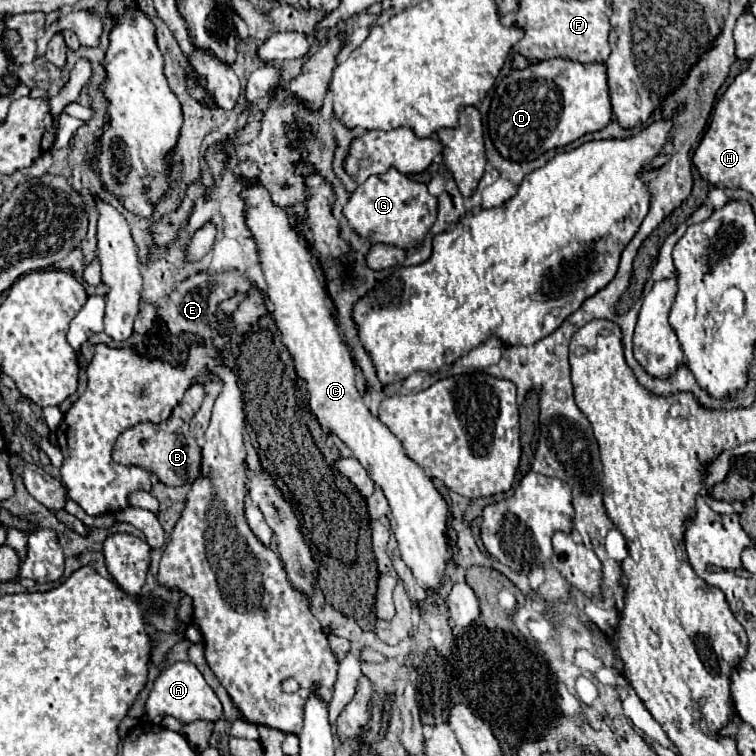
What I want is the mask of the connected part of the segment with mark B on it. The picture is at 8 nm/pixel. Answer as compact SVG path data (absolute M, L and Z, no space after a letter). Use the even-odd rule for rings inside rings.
M194 384L186 390L182 402L174 408L172 416L164 420L162 424L152 422L140 422L122 432L116 440L112 458L118 464L136 464L160 478L166 486L182 486L192 484L200 476L200 464L202 464L202 450L198 448L194 436L190 434L190 420L194 412L198 412L204 398L202 384Z

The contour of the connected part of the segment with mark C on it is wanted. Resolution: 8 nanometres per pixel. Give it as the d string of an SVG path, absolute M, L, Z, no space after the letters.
M252 160L238 162L234 168L242 184L242 198L246 200L246 226L256 240L260 266L266 278L266 292L274 304L274 322L282 332L282 342L294 358L296 374L306 382L310 410L326 432L336 434L366 468L370 480L384 490L392 510L392 532L400 544L400 554L406 566L414 572L418 584L434 590L444 576L450 562L450 546L446 542L448 506L424 474L420 464L414 464L402 442L370 414L356 384L356 368L350 350L340 338L334 324L334 310L328 304L326 284L318 280L312 270L312 252L304 238L296 232L290 216L272 198L268 188L258 184L260 168Z

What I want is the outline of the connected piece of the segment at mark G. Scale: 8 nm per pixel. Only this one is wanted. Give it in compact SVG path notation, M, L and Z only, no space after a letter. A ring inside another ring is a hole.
M390 168L386 174L370 176L356 188L348 204L344 206L344 216L348 218L350 226L372 244L388 242L412 250L422 242L436 220L436 198L430 196L424 184L410 180L396 168Z

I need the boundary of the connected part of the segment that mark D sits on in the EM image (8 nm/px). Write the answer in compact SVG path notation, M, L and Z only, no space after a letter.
M552 58L544 62L530 64L524 70L512 70L498 86L492 96L492 106L488 114L490 136L498 148L498 152L516 162L532 160L546 150L566 146L588 132L602 130L612 120L612 104L610 104L610 90L606 80L606 66L604 64L580 64L566 58Z

